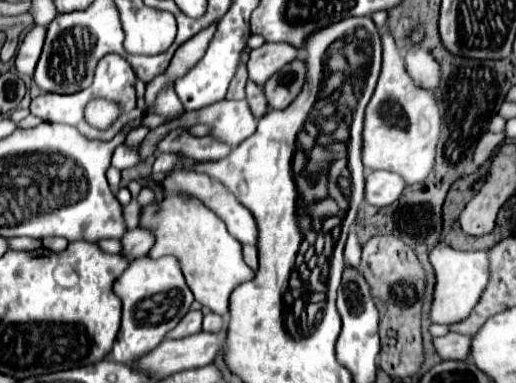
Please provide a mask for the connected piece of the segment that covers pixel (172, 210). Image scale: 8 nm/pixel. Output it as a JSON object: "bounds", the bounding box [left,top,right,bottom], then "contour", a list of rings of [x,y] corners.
{"bounds":[140,195,254,315],"contour":[[[168,195],[160,201],[160,207],[158,201],[144,205],[140,213],[140,227],[154,235],[154,245],[148,251],[148,257],[158,259],[174,255],[194,299],[218,315],[228,315],[228,297],[232,289],[240,285],[240,281],[254,277],[254,271],[246,267],[242,259],[242,245],[228,233],[224,221],[220,221],[220,217],[206,209],[196,197]]]}

